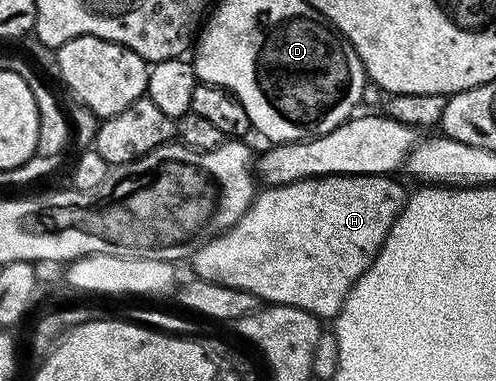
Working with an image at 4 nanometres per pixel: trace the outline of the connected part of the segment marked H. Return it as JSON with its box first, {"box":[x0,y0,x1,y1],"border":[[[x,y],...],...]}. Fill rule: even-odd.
{"box":[193,174,408,318],"border":[[[386,174],[312,176],[309,180],[275,184],[263,189],[255,195],[240,222],[193,252],[193,275],[220,286],[248,290],[248,294],[257,296],[267,305],[287,304],[319,318],[337,317],[352,286],[368,270],[368,266],[372,266],[382,243],[397,222],[408,199],[407,189],[402,189],[394,178]]]}

